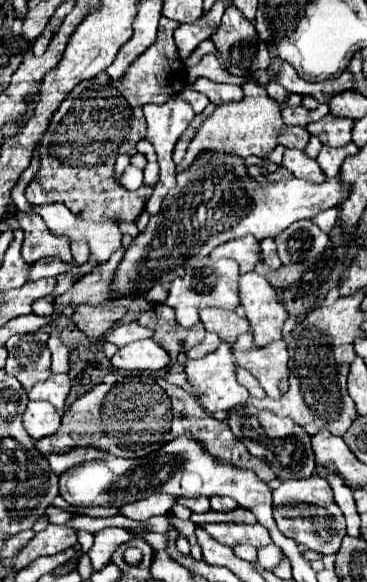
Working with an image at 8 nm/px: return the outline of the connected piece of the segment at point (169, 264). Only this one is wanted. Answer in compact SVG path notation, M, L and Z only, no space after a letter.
M204 152L190 164L190 168L178 174L176 186L162 200L160 214L150 216L144 232L140 232L128 246L114 272L110 300L146 294L154 284L170 284L174 278L184 276L184 266L190 258L204 258L216 246L234 238L246 234L252 234L258 240L266 236L274 238L292 222L302 218L310 220L322 210L338 206L344 202L346 192L348 190L340 186L338 178L322 184L298 178L260 184L248 176L244 160L236 154Z

